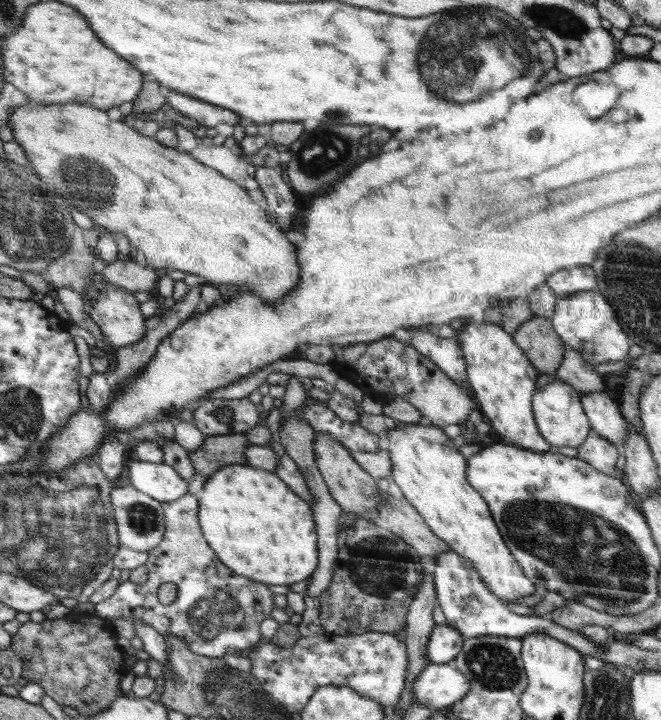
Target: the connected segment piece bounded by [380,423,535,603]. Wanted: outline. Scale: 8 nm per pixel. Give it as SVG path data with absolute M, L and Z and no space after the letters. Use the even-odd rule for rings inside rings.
M404 424L390 429L380 441L380 447L389 452L392 463L391 476L400 487L406 500L422 515L428 528L448 544L452 551L466 557L480 573L482 581L494 596L502 601L519 602L534 594L534 584L526 577L524 569L505 544L504 537L489 511L488 502L468 481L468 462L452 440L441 428L430 425Z

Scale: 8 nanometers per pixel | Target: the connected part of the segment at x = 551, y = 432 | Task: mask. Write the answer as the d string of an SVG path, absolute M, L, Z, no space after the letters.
M555 380L538 388L533 396L533 412L539 432L549 441L549 444L552 444L550 451L554 453L561 446L580 447L592 430L580 393L573 385L566 384L564 381Z

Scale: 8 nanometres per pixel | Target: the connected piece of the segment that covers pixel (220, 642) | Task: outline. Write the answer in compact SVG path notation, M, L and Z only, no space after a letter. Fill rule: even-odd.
M186 493L184 496L170 502L161 503L165 518L165 531L158 546L149 551L149 561L145 564L151 572L150 581L137 587L121 587L112 598L95 605L94 616L101 619L138 619L148 623L156 629L164 638L170 634L177 636L188 645L191 652L206 657L224 658L235 651L247 653L259 646L261 634L260 624L270 618L274 605L274 593L266 584L240 576L229 566L222 564L217 553L210 548L200 525L200 498L198 495ZM173 582L178 587L178 596L172 604L164 606L158 599L158 590L162 584Z

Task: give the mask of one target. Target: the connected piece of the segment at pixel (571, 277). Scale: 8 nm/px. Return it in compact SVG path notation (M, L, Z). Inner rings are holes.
M580 265L554 272L545 283L558 299L563 299L577 292L596 290L598 276L591 265Z

